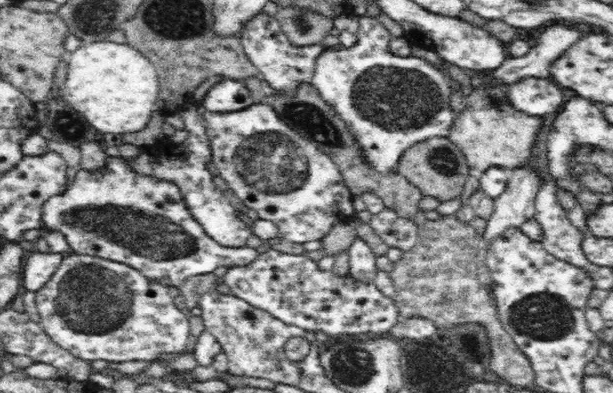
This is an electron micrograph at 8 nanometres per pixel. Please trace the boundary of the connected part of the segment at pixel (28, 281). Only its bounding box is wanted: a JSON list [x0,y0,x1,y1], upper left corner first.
[21,253,63,292]

